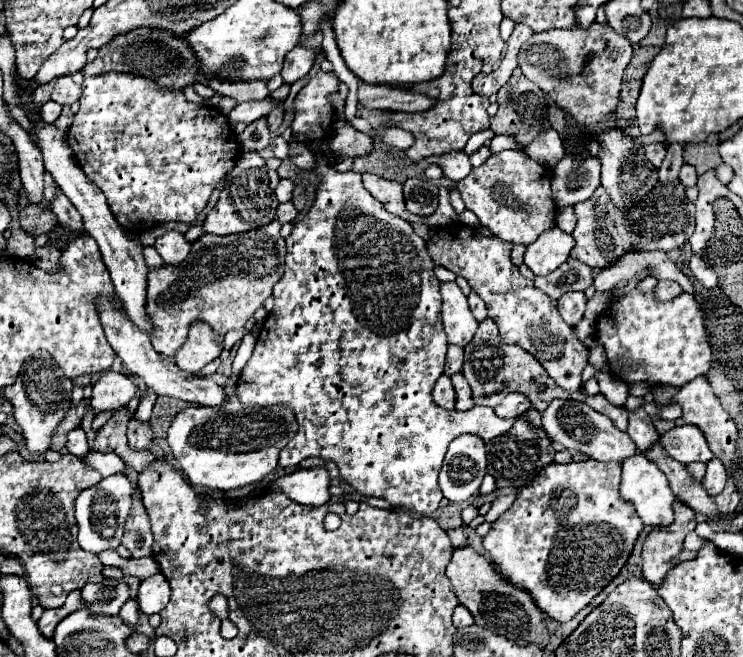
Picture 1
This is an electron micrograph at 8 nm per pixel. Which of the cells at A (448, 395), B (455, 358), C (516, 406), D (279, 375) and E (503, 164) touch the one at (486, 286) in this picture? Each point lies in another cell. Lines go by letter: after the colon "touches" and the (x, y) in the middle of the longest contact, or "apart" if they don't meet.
A: apart
B: apart
C: apart
D: touches (429, 254)
E: touches (503, 239)

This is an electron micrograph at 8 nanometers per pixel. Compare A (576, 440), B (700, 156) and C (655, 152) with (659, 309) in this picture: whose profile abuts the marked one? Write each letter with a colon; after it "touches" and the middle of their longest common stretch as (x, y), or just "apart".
A: apart
B: apart
C: apart

